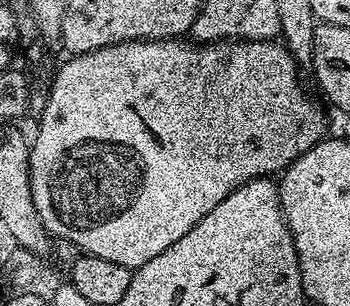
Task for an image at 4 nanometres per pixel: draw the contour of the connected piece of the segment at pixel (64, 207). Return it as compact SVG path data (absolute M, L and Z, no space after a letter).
M163 38L153 42L123 42L85 54L73 54L65 59L57 68L56 75L51 75L46 108L38 115L40 127L36 130L36 139L31 139L28 151L34 208L38 208L38 216L53 239L74 240L81 251L122 264L130 271L154 260L158 252L166 252L174 240L182 240L182 236L186 236L186 232L190 232L190 228L194 228L194 224L198 224L198 220L202 220L202 216L209 214L219 202L226 200L230 192L255 178L279 175L291 162L298 160L298 156L310 152L314 144L323 142L326 137L323 108L304 91L300 83L301 71L291 52L276 40L233 41L229 45L228 42L197 44L192 40Z

